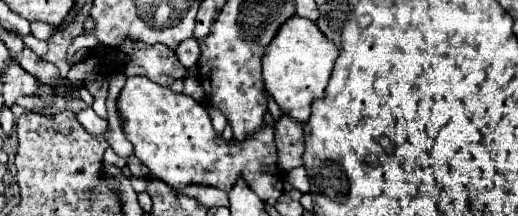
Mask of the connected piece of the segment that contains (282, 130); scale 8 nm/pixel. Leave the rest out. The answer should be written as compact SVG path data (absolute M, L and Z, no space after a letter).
M281 115L273 125L275 129L275 147L277 147L277 163L283 171L291 171L295 167L303 167L303 127L297 119L289 115Z

